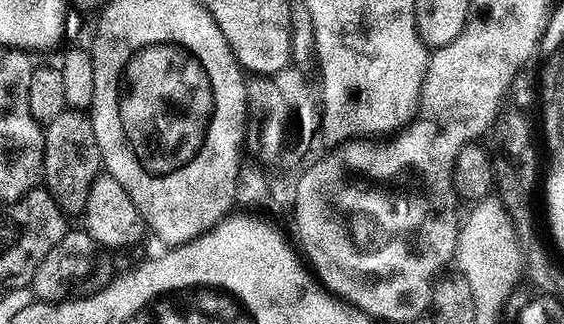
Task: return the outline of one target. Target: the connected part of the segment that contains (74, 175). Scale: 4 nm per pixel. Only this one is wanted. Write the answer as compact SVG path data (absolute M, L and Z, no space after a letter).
M63 110L57 120L46 123L43 132L43 181L42 185L53 196L53 200L68 216L82 215L87 209L87 201L93 188L93 180L97 180L103 170L101 148L97 148L97 136L93 136L93 124L90 117L82 110Z

